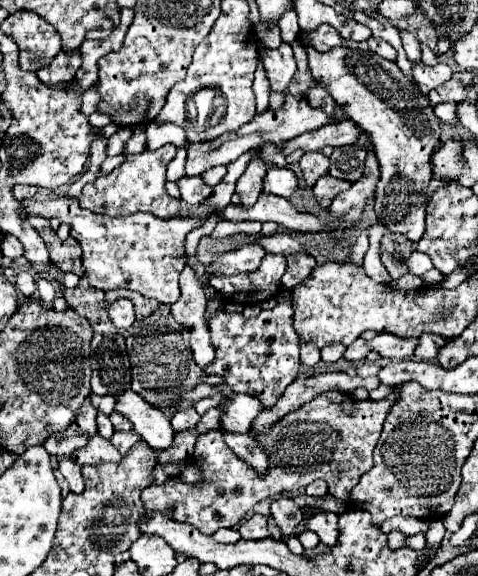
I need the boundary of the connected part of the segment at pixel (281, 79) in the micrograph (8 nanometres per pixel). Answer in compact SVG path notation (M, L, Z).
M282 43L278 49L266 49L262 57L266 75L270 79L272 91L282 91L288 87L292 75L296 73L296 61L292 47L288 43Z

